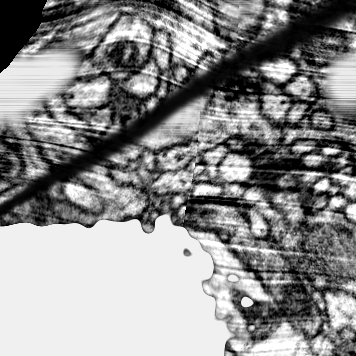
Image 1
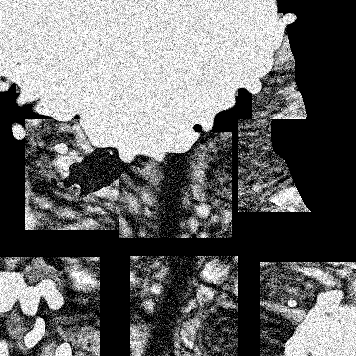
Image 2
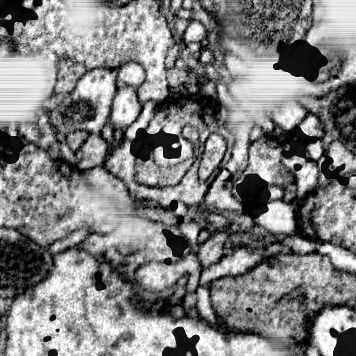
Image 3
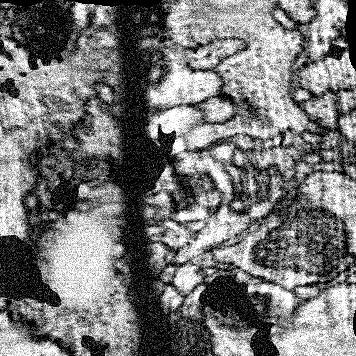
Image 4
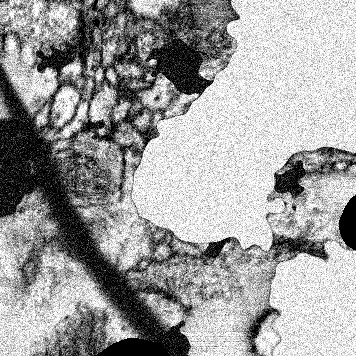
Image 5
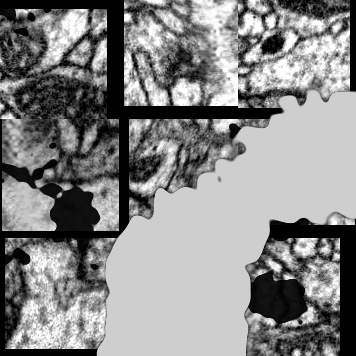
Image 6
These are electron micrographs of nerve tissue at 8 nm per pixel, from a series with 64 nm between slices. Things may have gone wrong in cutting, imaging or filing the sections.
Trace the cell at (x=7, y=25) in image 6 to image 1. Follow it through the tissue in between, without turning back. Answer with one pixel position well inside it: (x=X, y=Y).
(x=337, y=47)

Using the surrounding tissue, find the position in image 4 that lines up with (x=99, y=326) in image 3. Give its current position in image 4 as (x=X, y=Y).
(x=3, y=111)

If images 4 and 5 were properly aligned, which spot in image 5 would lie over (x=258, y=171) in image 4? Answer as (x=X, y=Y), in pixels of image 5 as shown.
(x=120, y=56)

